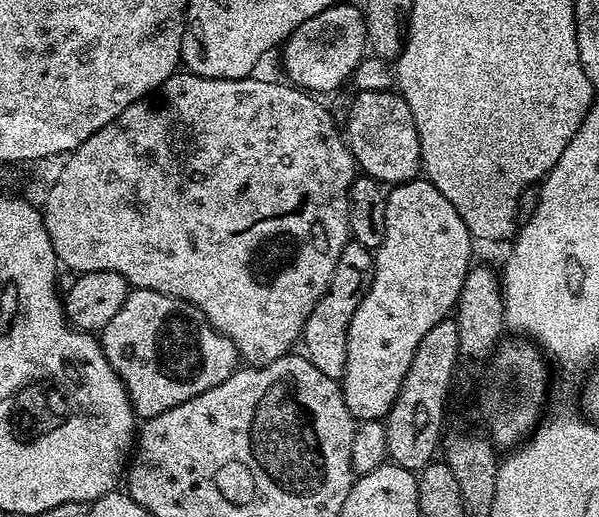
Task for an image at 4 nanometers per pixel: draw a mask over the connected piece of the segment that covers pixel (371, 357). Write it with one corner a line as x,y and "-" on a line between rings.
425,176
414,178
411,182
397,183
387,193
384,220
386,221
384,240
380,244
380,248
373,251
374,279
364,296
364,300
360,300
360,308
356,308
356,316
352,316
352,324
348,324
348,360
340,379
344,404
348,404
348,412
358,422
377,422
385,419
386,415
390,413
392,404
404,384
406,373
412,364
414,353
420,344
420,340
424,340
424,336
428,336
428,332
432,332
432,328
436,328
436,324
447,321
451,317
452,311
458,305
460,288
464,288
466,273
472,269
472,261
470,262
470,242
472,243
472,236
468,232
464,220
460,220
460,212
456,212
456,208
452,208
452,203
445,198
444,192
440,192
440,188
436,188

